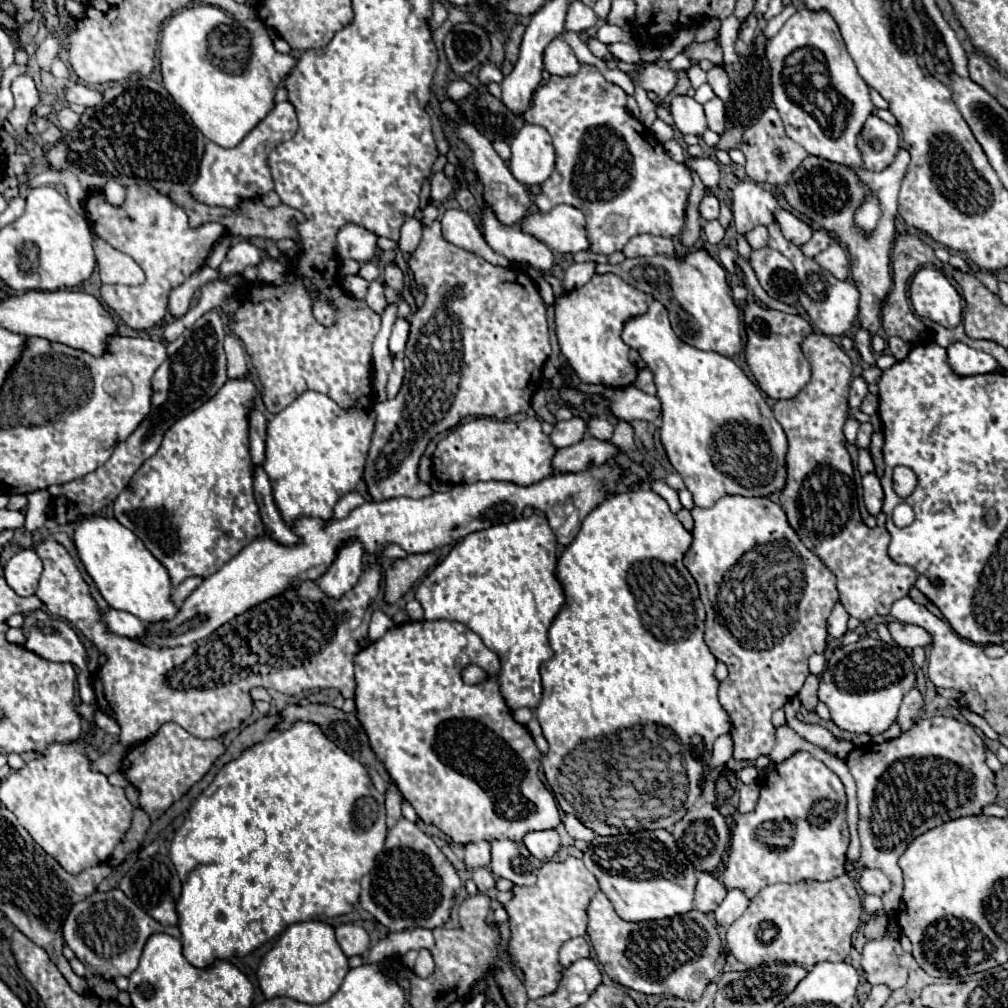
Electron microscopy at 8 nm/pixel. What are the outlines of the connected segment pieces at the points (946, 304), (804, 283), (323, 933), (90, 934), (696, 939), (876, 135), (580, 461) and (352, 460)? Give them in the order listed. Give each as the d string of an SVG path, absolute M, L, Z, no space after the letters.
M922 267L910 283L910 301L922 319L930 319L946 329L954 329L962 321L962 299L950 279L936 267Z
M776 221L768 225L768 247L780 251L784 257L788 257L794 263L796 275L800 281L800 303L806 309L806 313L810 315L810 319L814 321L814 325L824 335L844 335L854 325L856 315L858 315L858 289L856 289L856 285L850 281L838 281L832 273L822 269L814 259L806 257L798 245L794 245L792 241L788 241L782 235L780 225Z
M304 921L288 925L276 945L262 957L258 983L266 999L292 997L300 1003L320 1005L340 989L348 971L348 957L342 953L334 929L324 921Z
M112 889L108 893L94 893L70 909L64 921L64 941L82 963L90 965L94 975L110 981L118 975L130 975L138 967L138 961L140 961L140 955L148 937L158 933L158 929L160 925L156 919L148 917L148 913L144 913L138 905L134 905L120 889Z
M598 891L590 905L588 905L588 937L592 941L592 947L608 973L610 979L616 983L630 987L634 991L646 993L646 995L662 995L662 997L678 997L686 1001L698 1001L706 989L706 985L724 969L726 965L726 949L722 947L722 939L716 929L716 921L712 921L706 913L700 911L688 911L684 915L676 915L672 919L660 919L660 921L642 921L642 923L628 923L620 919L608 901L608 897Z
M870 115L858 137L858 149L862 151L862 161L868 171L884 171L900 149L898 133L886 121Z
M584 437L580 443L570 445L568 449L558 449L552 459L552 469L554 473L580 473L590 465L604 465L616 453L618 449L614 445L594 437Z
M318 391L302 393L284 411L274 415L274 419L268 423L264 471L268 473L268 479L272 483L274 501L288 525L292 525L292 521L302 515L332 519L332 505L338 501L336 489L340 489L340 497L342 497L342 495L354 491L362 479L364 461L366 461L368 449L370 449L370 439L374 433L374 421L376 421L374 409L370 409L370 411L364 411L360 407L340 409L330 397L326 397Z

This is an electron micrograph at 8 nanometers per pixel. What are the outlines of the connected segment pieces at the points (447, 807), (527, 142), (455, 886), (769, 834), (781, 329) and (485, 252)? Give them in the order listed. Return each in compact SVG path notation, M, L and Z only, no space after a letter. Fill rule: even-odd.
M426 619L396 625L354 657L354 671L356 717L364 723L372 751L424 823L438 827L454 843L462 845L500 839L518 843L528 831L554 829L560 825L554 793L538 777L542 753L528 729L512 719L500 695L496 683L500 659L466 625ZM468 665L482 667L490 679L478 685L466 685L462 671Z
M524 125L512 141L510 171L524 185L544 183L554 169L554 147L546 129Z
M402 817L394 827L388 829L384 849L376 857L374 869L362 879L360 905L390 931L404 931L404 929L416 929L416 927L438 929L450 921L450 911L452 911L452 905L458 893L460 893L460 877L456 869L452 867L452 863L436 847L430 835L422 833L414 823Z
M796 751L792 757L776 763L774 769L766 773L756 811L738 817L736 827L732 829L728 863L722 871L724 885L726 889L736 887L752 899L760 889L774 883L798 883L802 879L832 881L846 875L844 867L848 843L850 831L846 825L846 793L842 781L822 761L812 757L812 753Z
M748 303L744 309L744 325L748 335L746 361L758 387L776 401L796 397L806 387L812 373L810 363L800 349L802 341L812 333L810 323L798 315L774 311L760 303Z
M448 209L442 217L442 233L444 233L444 239L462 247L462 249L468 249L480 257L484 257L486 261L490 261L492 265L504 265L504 267L510 267L510 261L498 253L494 253L488 243L484 241L480 229L476 227L476 223L472 221L472 217L462 211L462 209Z

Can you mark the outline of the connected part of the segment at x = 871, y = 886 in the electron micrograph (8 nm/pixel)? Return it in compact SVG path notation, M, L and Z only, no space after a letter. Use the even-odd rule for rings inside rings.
M864 869L864 873L860 873L858 883L864 889L864 893L878 895L878 897L882 897L884 893L888 893L892 889L890 879L880 869Z

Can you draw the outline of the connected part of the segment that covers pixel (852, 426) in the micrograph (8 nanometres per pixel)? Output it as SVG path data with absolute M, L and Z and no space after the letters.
M848 419L843 427L843 433L847 442L854 446L856 446L855 441L859 426L860 422L855 419Z

